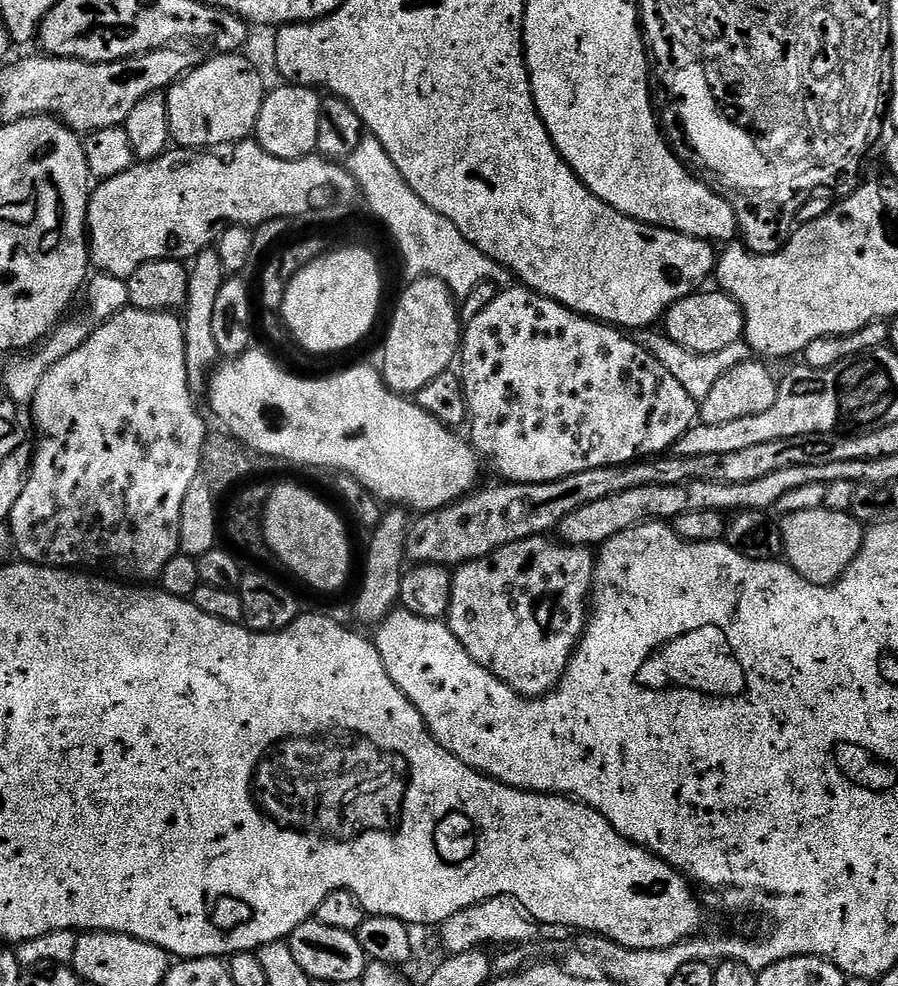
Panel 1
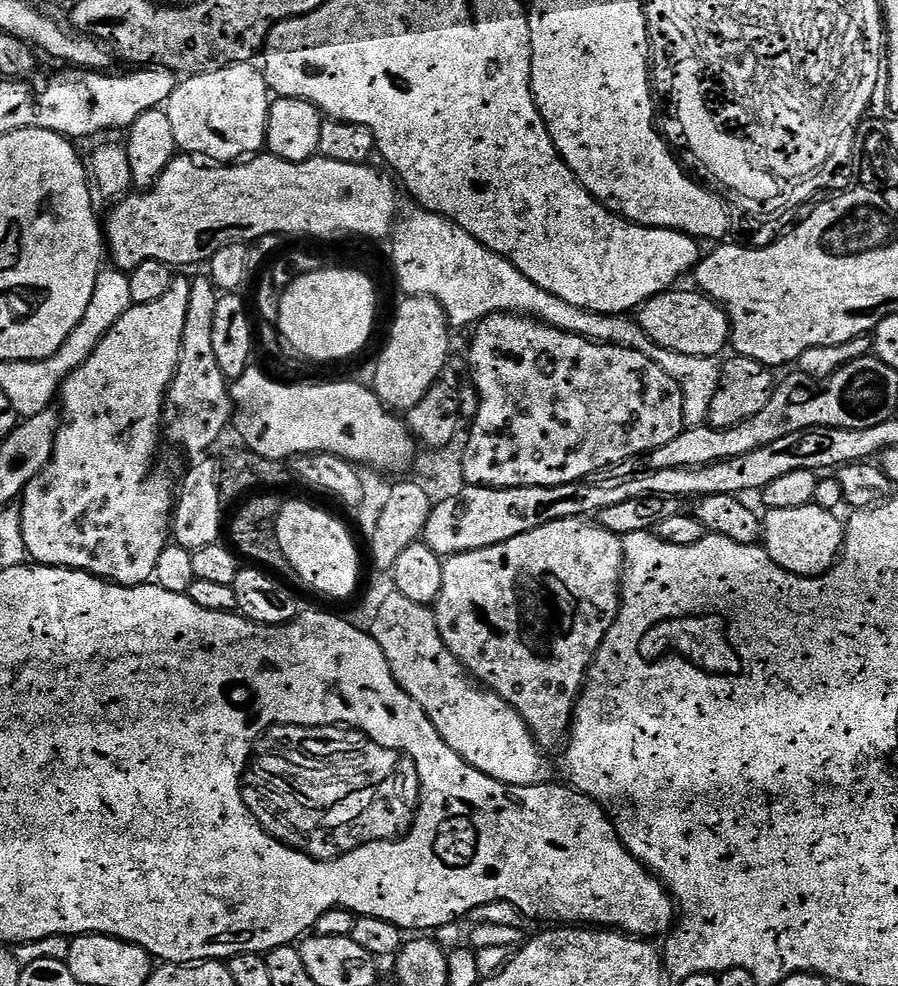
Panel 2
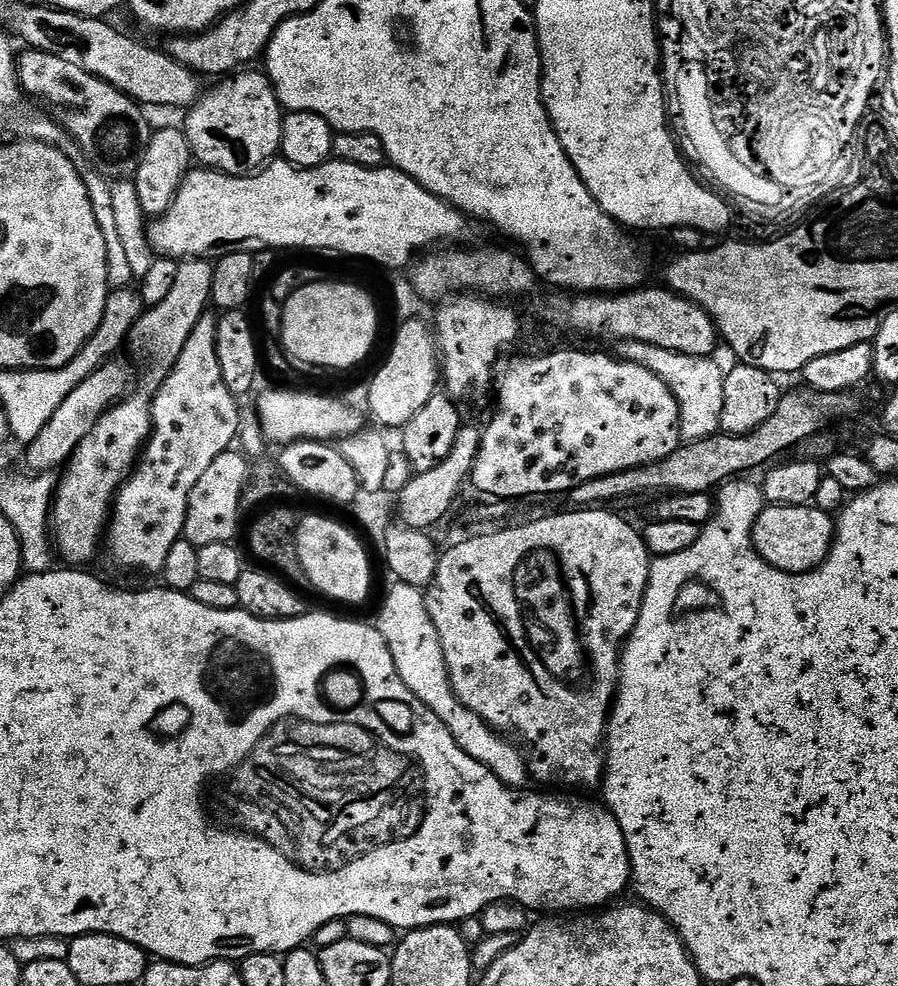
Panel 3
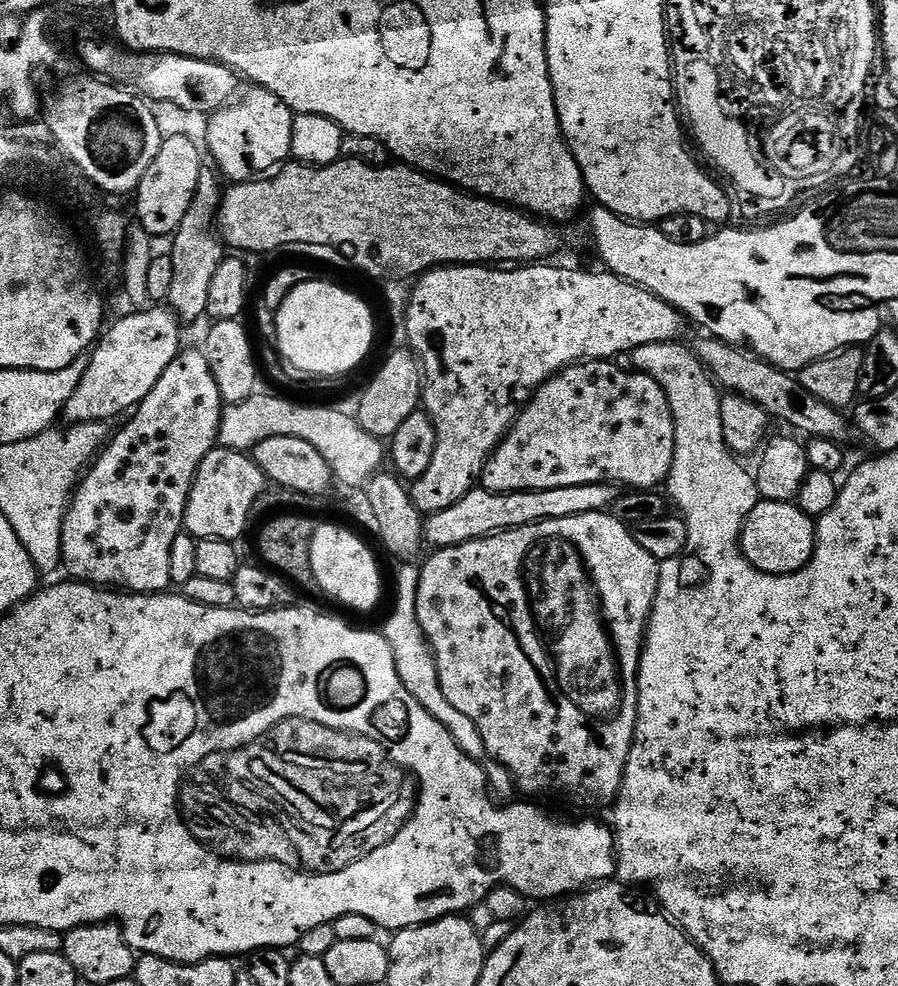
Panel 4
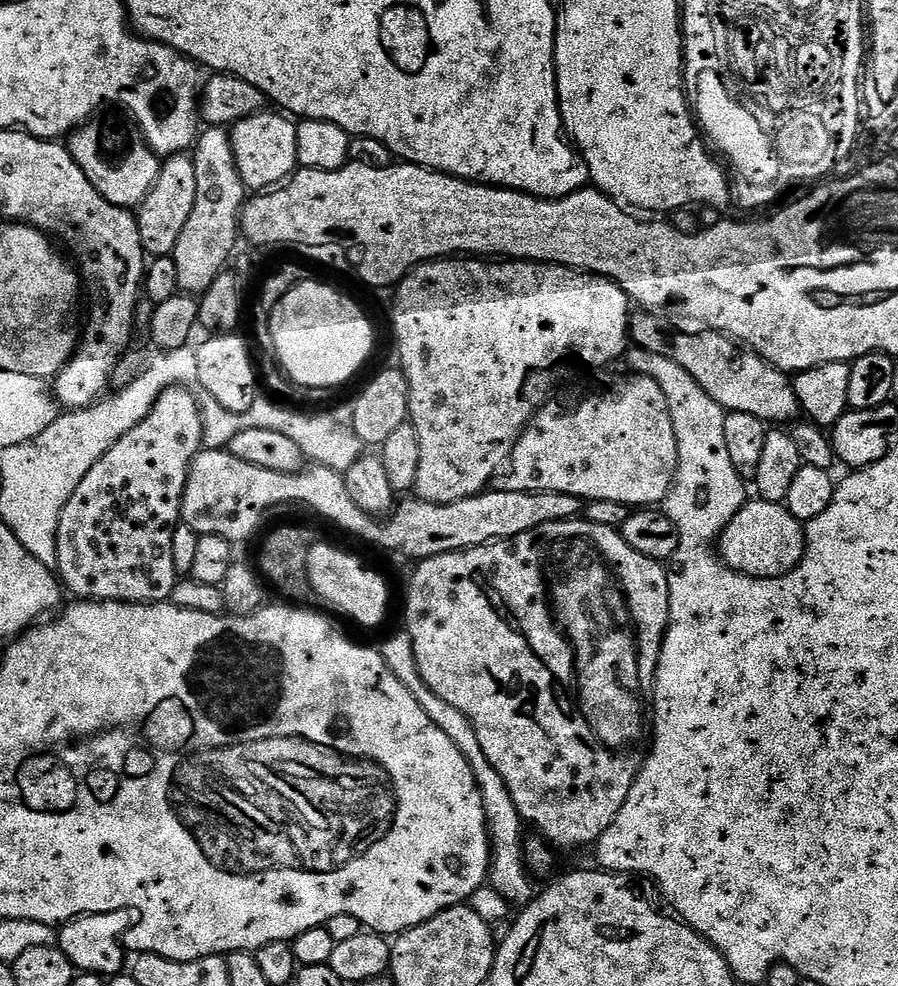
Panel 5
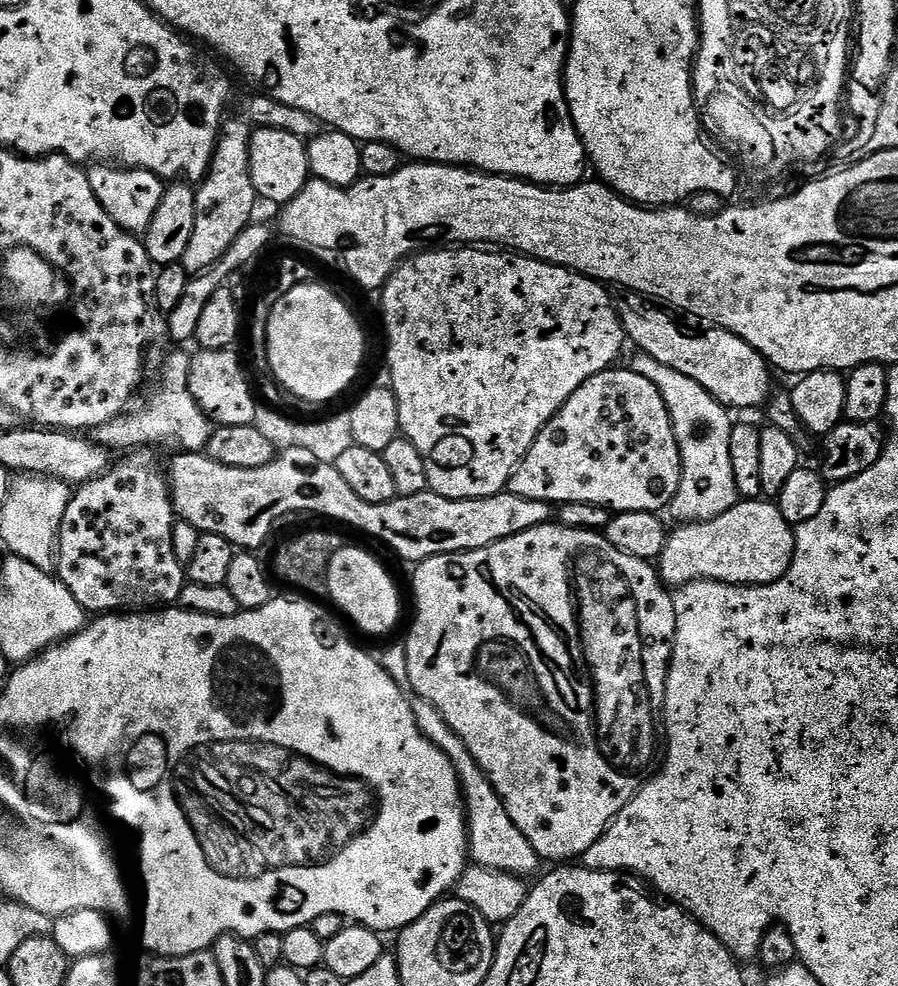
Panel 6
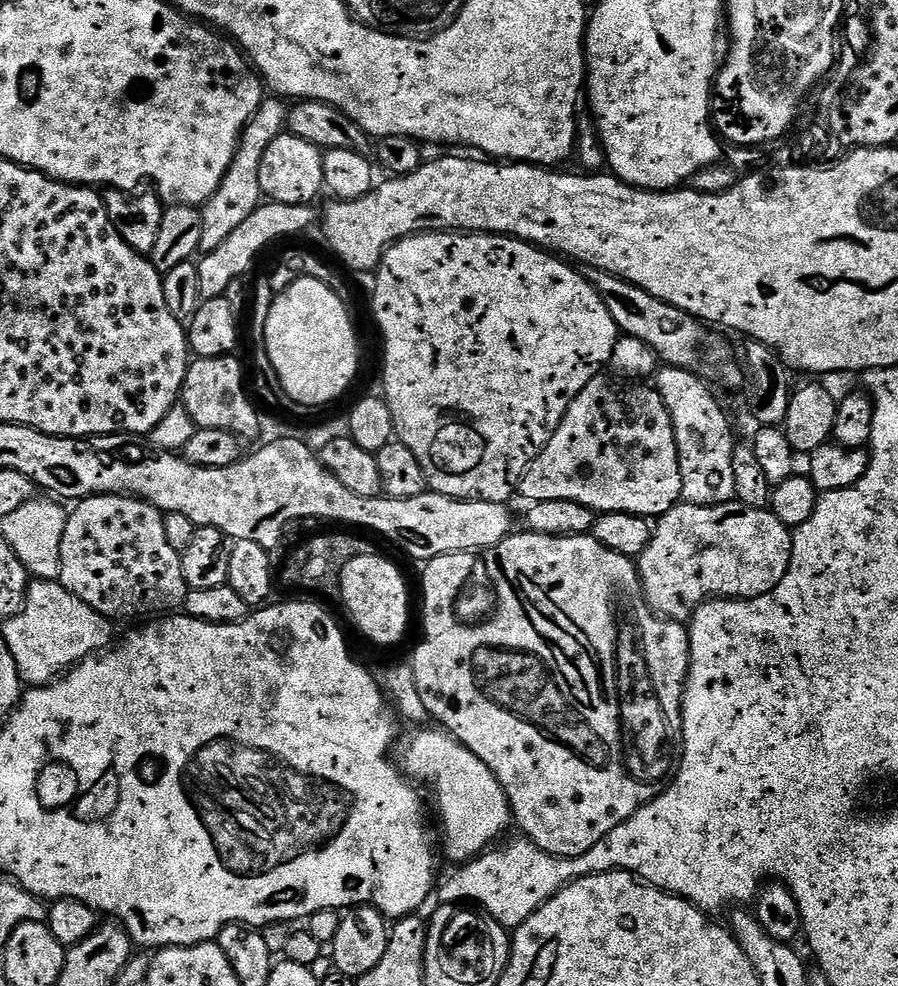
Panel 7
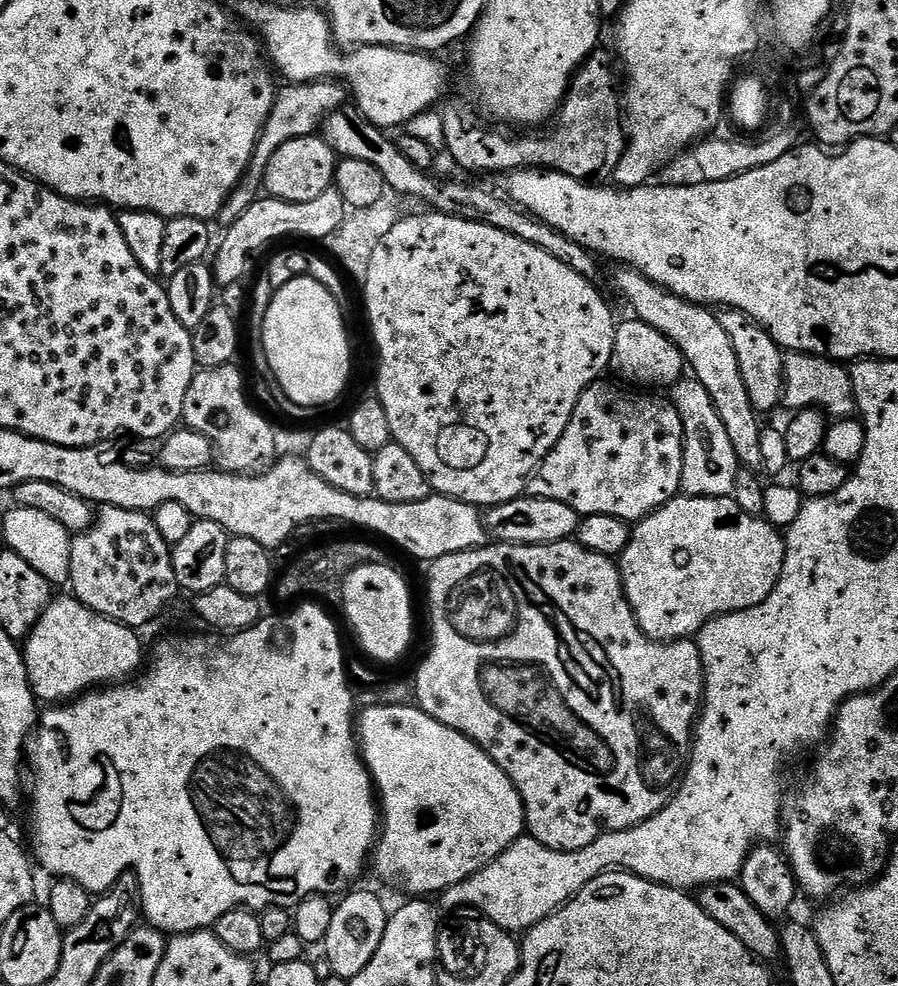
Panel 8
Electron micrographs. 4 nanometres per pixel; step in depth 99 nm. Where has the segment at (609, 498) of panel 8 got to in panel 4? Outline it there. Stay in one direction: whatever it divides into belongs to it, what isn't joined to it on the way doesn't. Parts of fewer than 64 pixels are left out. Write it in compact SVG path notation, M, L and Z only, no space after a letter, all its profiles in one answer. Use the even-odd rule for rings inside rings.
M590 360L578 364L571 364L551 376L544 384L540 385L527 404L519 409L515 422L505 434L496 451L488 457L484 471L480 473L479 483L485 492L541 492L542 490L554 490L558 486L586 486L587 484L603 484L605 481L617 486L623 486L628 490L652 490L663 485L668 479L672 463L674 462L674 450L676 449L676 427L672 421L672 411L668 405L666 394L658 382L654 382L642 372L629 370L627 367L619 368L619 363L606 360Z

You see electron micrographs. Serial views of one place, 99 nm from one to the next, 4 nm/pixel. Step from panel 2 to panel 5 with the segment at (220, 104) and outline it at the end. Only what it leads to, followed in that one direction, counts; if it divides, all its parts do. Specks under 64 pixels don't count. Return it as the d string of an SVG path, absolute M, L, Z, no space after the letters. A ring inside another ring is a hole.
M265 110L231 125L230 135L234 146L234 160L238 162L238 174L248 190L272 190L283 185L297 171L298 138L296 124L287 115L275 116Z

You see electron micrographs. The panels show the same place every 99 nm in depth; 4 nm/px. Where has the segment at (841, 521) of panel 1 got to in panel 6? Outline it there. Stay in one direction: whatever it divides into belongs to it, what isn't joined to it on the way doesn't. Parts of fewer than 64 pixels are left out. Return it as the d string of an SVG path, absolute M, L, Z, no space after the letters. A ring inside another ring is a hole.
M764 498L741 499L729 506L726 514L718 514L718 518L705 520L703 524L680 524L677 529L677 532L675 529L669 535L658 561L660 578L668 586L683 586L692 580L717 580L749 586L779 584L787 577L792 561L796 559L796 533L793 525L782 518L775 503Z

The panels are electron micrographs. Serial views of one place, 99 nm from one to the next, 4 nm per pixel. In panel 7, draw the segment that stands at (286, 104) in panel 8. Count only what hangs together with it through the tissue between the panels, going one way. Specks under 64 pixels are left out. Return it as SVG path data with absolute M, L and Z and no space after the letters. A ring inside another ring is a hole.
M266 98L258 106L258 110L250 118L250 122L240 135L240 145L236 147L234 158L230 162L230 170L222 178L218 190L202 206L202 242L200 252L218 250L250 214L260 207L262 193L260 190L260 171L262 158L266 158L266 150L274 138L278 138L285 131L288 123L288 108L285 101L280 98Z

